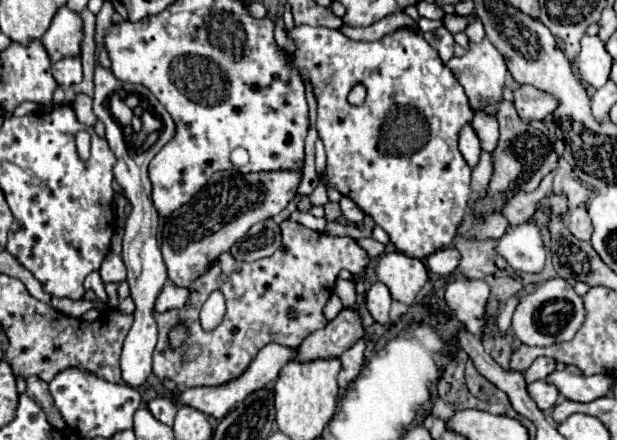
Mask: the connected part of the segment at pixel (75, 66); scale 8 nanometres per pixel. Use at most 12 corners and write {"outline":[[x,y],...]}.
{"outline":[[80,56],[52,64],[52,76],[66,90],[82,82]]}

